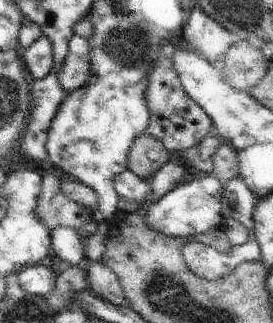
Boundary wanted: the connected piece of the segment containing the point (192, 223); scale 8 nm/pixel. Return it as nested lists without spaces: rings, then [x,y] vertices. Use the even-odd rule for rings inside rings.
[[[205,176],[203,179],[190,177],[164,198],[151,204],[146,215],[146,224],[155,231],[169,237],[189,237],[203,235],[213,228],[222,226],[223,217],[222,199],[224,185],[214,176]]]

